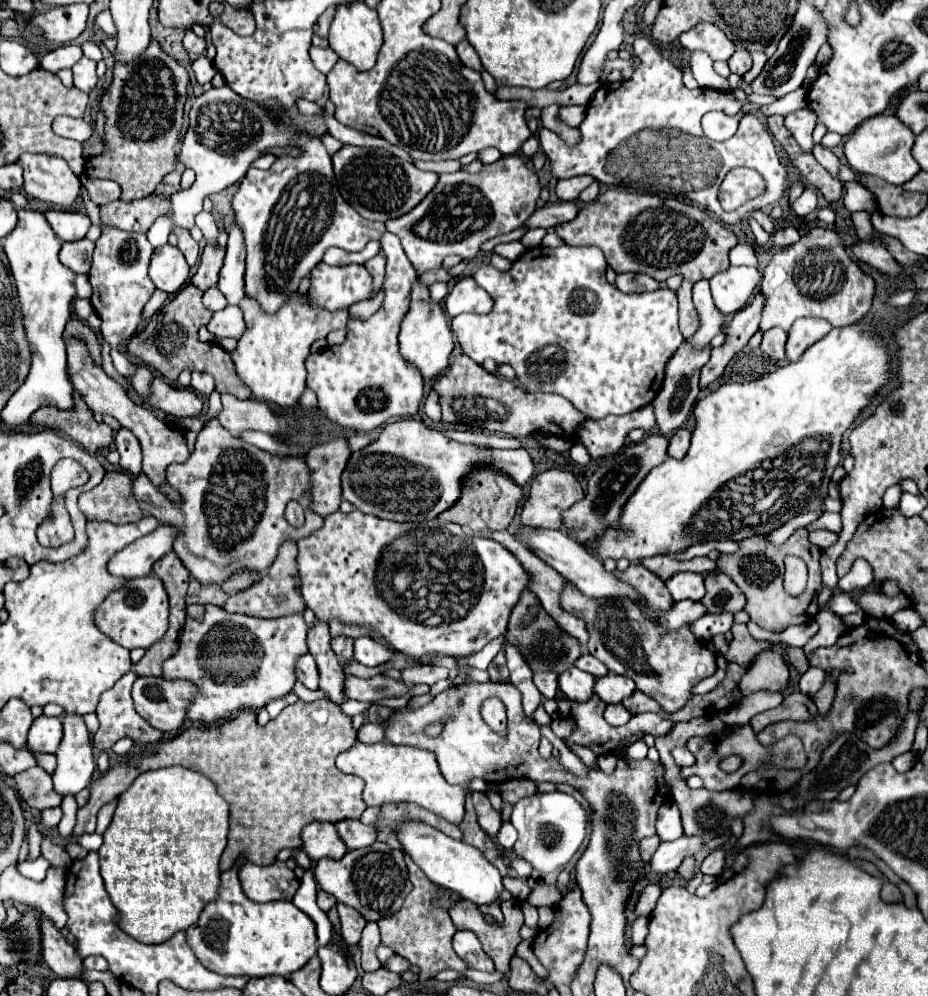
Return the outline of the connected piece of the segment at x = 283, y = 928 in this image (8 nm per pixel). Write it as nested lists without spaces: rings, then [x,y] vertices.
[[[241,855],[233,869],[221,873],[219,899],[209,903],[199,921],[191,925],[187,933],[189,947],[197,959],[219,975],[233,977],[267,977],[281,975],[289,979],[291,973],[305,967],[305,963],[317,953],[317,935],[313,921],[297,909],[291,901],[271,901],[271,903],[253,903],[245,897],[237,885],[237,867],[245,863]]]

